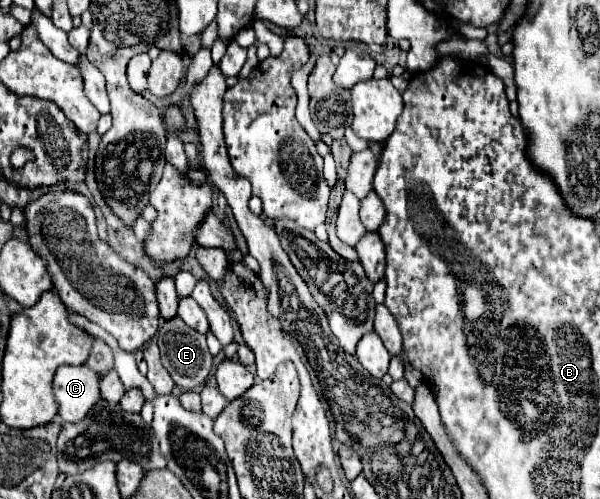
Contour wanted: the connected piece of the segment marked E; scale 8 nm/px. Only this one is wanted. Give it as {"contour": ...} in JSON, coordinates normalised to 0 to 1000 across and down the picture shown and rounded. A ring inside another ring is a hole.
{"contour":[[[290,635],[283,643],[273,643],[270,659],[263,659],[260,683],[267,695],[270,727],[297,776],[303,776],[307,784],[320,784],[320,780],[327,780],[327,772],[343,764],[343,756],[353,739],[353,711],[343,691],[343,671],[327,667],[300,635]]]}

